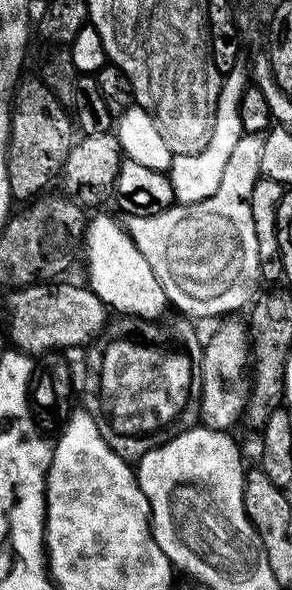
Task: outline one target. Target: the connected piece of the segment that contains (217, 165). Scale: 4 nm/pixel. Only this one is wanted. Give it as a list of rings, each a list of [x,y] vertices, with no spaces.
[[[237,68],[223,75],[220,84],[220,95],[216,101],[216,111],[212,121],[212,130],[208,134],[208,143],[196,154],[177,154],[166,171],[172,182],[173,196],[177,203],[189,206],[195,202],[206,200],[206,196],[214,196],[218,192],[218,184],[222,184],[222,172],[226,172],[226,163],[230,160],[230,152],[234,152],[238,140],[245,133],[240,116],[240,102],[250,78],[243,69]]]

